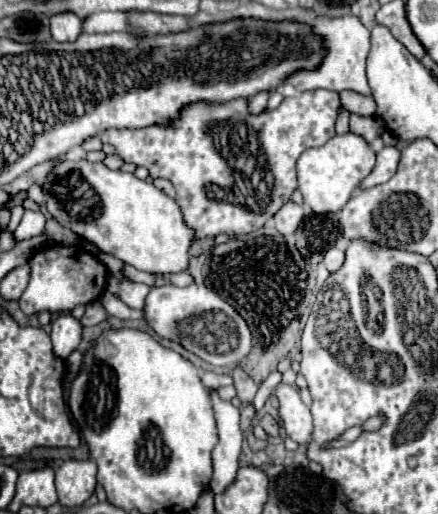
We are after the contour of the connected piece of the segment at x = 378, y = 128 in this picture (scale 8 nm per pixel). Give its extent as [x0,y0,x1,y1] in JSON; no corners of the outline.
[350,114,384,142]

